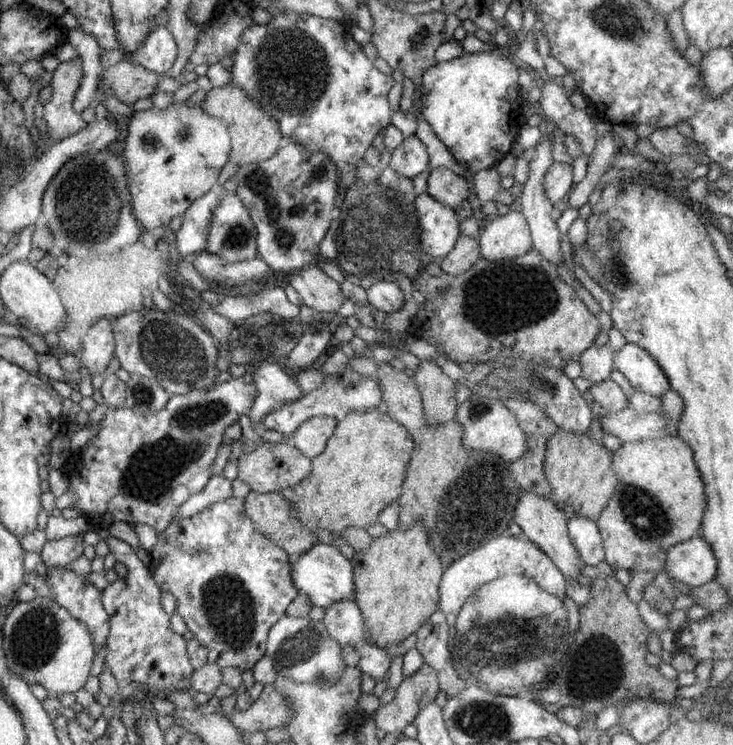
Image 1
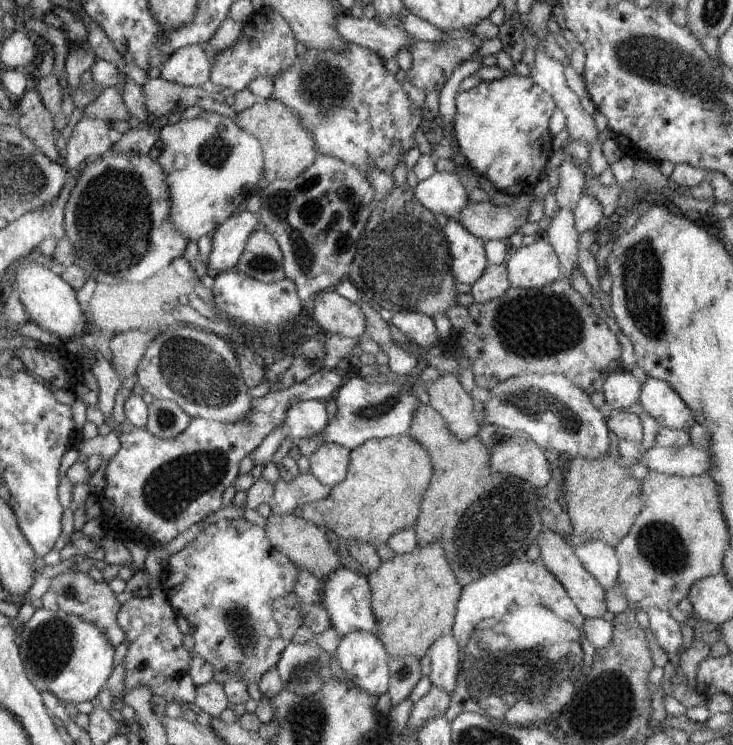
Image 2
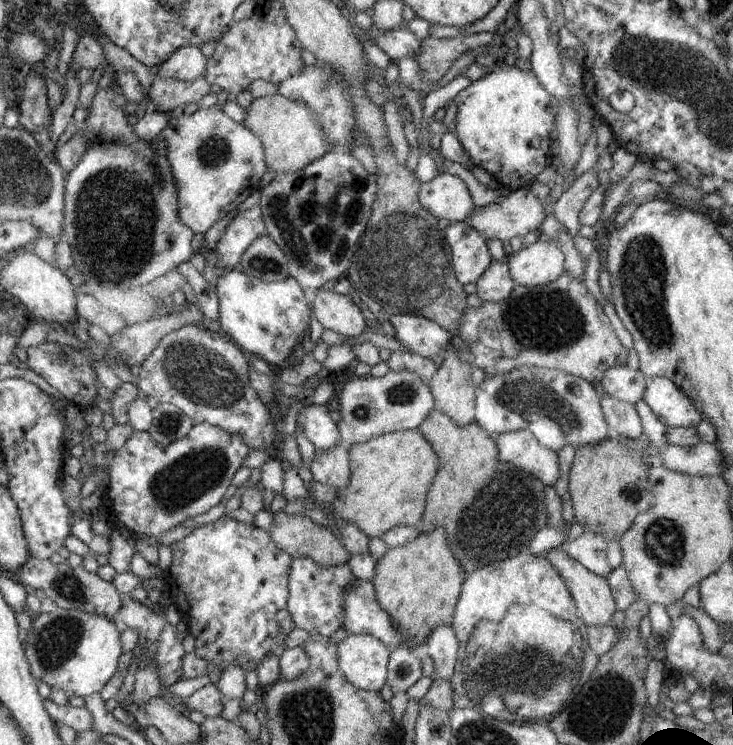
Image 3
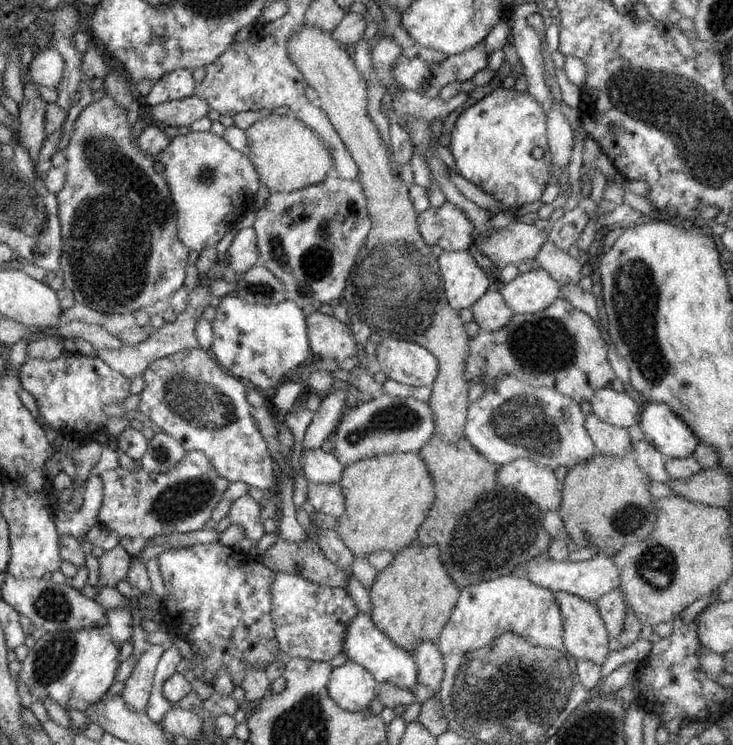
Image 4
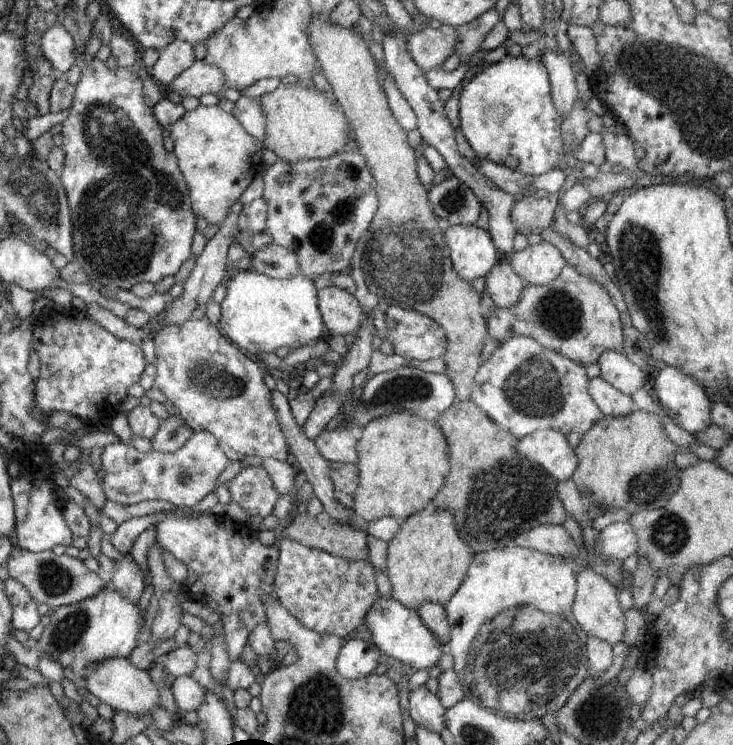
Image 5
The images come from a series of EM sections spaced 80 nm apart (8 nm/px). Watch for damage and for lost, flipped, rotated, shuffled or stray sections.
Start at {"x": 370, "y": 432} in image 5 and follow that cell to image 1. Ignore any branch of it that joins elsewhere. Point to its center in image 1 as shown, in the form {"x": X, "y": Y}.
{"x": 362, "y": 472}

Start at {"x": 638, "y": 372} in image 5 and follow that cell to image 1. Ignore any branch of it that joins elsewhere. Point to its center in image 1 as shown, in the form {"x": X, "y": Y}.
{"x": 597, "y": 363}

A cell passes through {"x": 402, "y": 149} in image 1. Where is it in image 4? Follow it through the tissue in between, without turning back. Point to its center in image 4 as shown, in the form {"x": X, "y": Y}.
{"x": 449, "y": 226}

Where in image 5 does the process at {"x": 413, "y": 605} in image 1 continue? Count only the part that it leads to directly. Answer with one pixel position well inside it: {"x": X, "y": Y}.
{"x": 427, "y": 561}

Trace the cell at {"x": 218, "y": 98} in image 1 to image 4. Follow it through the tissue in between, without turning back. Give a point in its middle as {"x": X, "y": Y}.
{"x": 288, "y": 157}

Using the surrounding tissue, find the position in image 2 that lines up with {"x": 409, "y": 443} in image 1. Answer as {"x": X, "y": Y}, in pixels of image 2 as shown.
{"x": 427, "y": 471}

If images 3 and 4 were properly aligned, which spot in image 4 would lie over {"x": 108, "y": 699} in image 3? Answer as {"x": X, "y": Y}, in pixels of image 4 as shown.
{"x": 96, "y": 723}

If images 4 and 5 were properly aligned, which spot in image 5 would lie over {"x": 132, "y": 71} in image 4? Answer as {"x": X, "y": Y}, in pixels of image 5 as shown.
{"x": 137, "y": 47}

